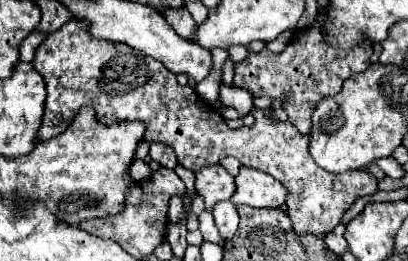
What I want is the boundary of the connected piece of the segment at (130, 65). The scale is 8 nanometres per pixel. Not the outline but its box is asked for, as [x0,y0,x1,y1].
[32,20,378,234]

